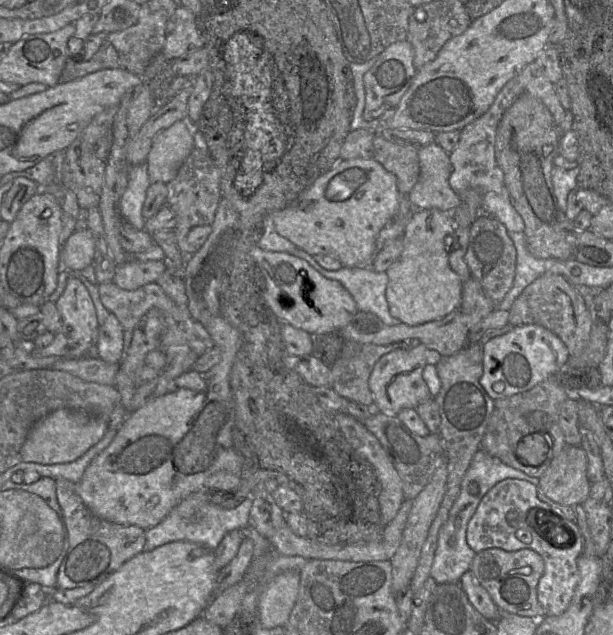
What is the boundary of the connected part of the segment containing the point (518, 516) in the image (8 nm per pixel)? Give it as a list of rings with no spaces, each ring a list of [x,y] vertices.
[[[505,479],[492,487],[469,520],[467,543],[475,553],[489,548],[534,550],[544,560],[537,598],[546,616],[560,615],[569,606],[579,582],[577,562],[583,552],[583,536],[576,522],[557,516],[550,505],[538,499],[534,484],[520,479]]]

